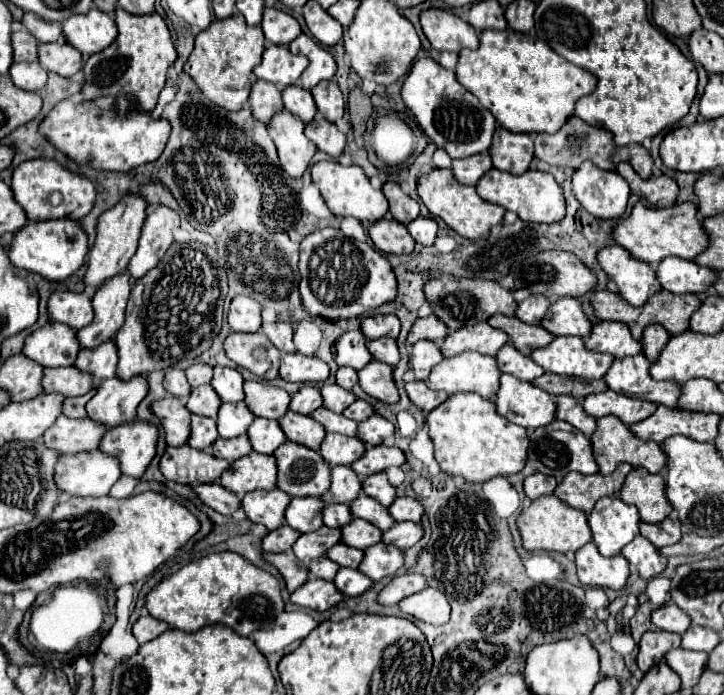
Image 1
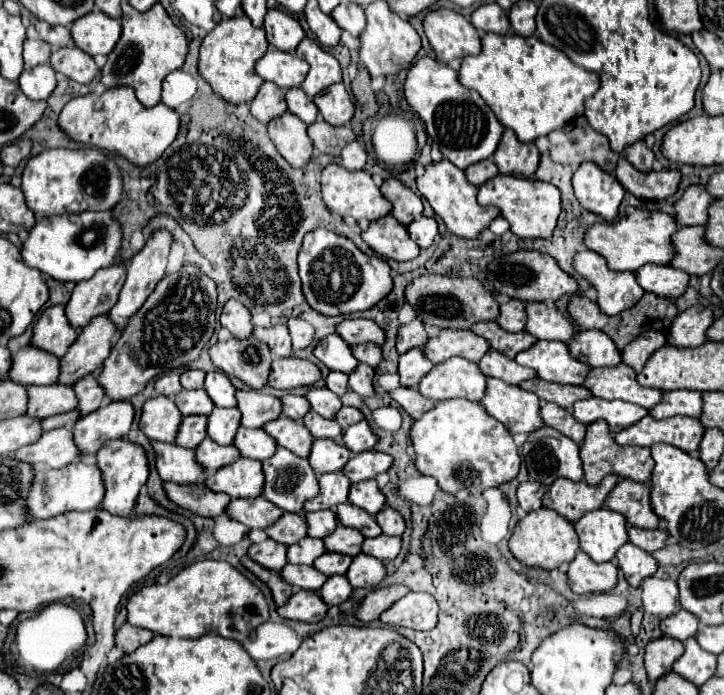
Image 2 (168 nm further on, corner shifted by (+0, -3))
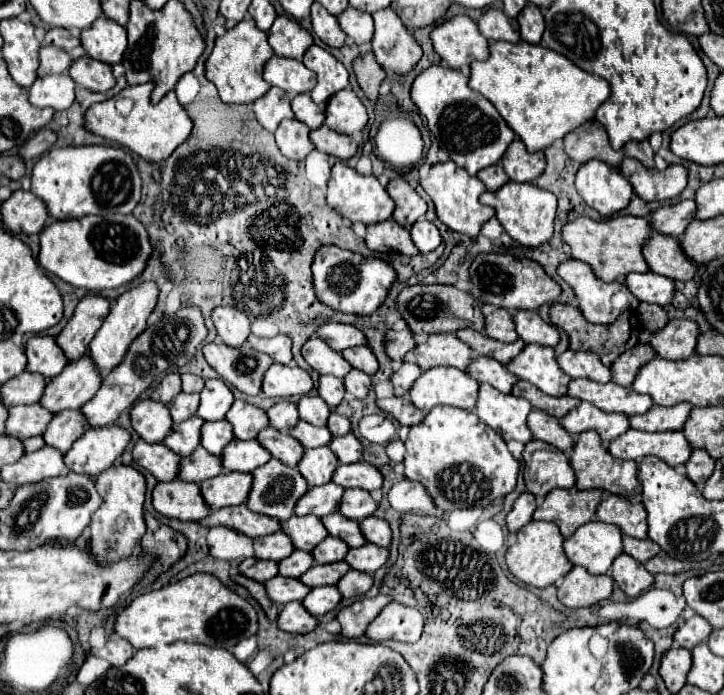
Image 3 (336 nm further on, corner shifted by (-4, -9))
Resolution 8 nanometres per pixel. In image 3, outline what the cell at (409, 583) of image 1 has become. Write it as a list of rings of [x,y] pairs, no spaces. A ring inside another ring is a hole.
[[[379,594],[375,598],[361,598],[357,602],[353,602],[351,606],[343,608],[337,614],[337,620],[341,622],[341,634],[347,638],[357,638],[361,636],[369,622],[373,622],[373,618],[377,618],[377,614],[391,602],[389,596]]]

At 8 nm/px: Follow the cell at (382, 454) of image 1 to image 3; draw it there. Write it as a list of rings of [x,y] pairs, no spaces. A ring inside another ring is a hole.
[[[369,462],[341,464],[333,474],[333,482],[343,488],[363,488],[371,492],[381,488],[383,474]]]

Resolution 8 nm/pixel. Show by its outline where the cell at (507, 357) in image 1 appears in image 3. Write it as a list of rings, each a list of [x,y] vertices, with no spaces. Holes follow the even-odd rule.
[[[485,356],[475,358],[469,364],[467,374],[471,374],[477,382],[487,382],[495,386],[499,392],[511,392],[513,384],[519,380],[515,374],[509,374],[509,370],[505,370],[501,362],[497,362],[495,358],[485,358]]]

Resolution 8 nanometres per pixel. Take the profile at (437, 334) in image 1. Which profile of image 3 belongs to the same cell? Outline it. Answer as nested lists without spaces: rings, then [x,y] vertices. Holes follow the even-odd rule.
[[[409,328],[401,330],[401,332],[395,332],[395,330],[387,330],[387,336],[385,336],[385,348],[387,348],[387,354],[391,356],[391,360],[395,364],[401,364],[403,362],[403,356],[407,352],[413,350],[415,346],[415,338],[413,338],[413,332]]]

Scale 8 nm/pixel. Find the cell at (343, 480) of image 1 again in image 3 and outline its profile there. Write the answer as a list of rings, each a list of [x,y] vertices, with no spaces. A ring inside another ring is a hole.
[[[327,482],[323,486],[313,486],[307,490],[307,494],[297,502],[295,514],[305,516],[305,514],[315,514],[315,516],[327,516],[337,512],[337,506],[341,502],[341,494],[345,488],[337,486],[335,482]]]

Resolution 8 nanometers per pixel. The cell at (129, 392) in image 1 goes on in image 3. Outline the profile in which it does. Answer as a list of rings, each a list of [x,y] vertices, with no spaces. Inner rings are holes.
[[[117,424],[87,428],[87,432],[77,438],[71,450],[65,454],[65,464],[71,472],[89,474],[95,478],[99,472],[117,462],[129,440],[131,434]]]

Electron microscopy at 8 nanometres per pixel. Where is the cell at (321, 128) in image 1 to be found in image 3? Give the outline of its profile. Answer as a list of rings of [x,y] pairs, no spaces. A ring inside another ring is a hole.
[[[321,126],[309,134],[311,142],[315,144],[317,150],[323,150],[325,154],[337,156],[339,160],[349,160],[357,152],[357,142],[353,136],[339,134],[327,126]]]

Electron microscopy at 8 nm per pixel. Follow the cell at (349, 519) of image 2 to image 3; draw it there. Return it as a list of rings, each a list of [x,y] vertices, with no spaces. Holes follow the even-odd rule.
[[[329,514],[323,518],[325,528],[331,536],[337,536],[341,540],[345,540],[351,548],[355,546],[363,546],[365,544],[365,536],[361,534],[359,522],[353,522],[349,518],[343,518],[343,514]]]

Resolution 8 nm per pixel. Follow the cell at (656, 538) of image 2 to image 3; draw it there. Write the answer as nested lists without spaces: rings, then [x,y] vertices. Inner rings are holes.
[[[623,536],[623,548],[627,554],[631,554],[641,564],[647,562],[649,558],[653,558],[661,550],[655,542],[649,542],[649,538],[637,540],[637,538],[629,538],[629,536]]]

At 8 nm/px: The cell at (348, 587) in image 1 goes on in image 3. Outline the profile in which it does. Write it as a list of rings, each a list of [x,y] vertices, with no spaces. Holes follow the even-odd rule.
[[[317,586],[311,588],[311,592],[303,598],[303,606],[317,618],[325,616],[333,608],[337,608],[341,602],[341,594],[337,586]]]

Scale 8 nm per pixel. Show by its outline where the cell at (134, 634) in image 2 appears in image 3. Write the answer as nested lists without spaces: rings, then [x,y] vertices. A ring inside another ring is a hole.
[[[115,634],[115,636],[109,636],[107,644],[101,650],[91,650],[91,654],[105,658],[111,666],[121,666],[135,654],[135,648],[129,646],[129,642],[125,642],[125,638],[119,638]]]

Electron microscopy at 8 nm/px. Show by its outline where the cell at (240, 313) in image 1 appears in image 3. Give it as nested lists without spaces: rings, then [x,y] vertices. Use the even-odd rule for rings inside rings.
[[[221,306],[213,310],[213,324],[217,326],[219,338],[227,346],[239,348],[247,338],[249,338],[249,318],[245,312],[231,308],[231,306]]]

